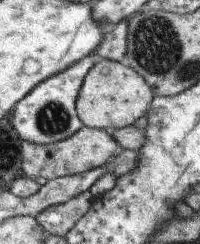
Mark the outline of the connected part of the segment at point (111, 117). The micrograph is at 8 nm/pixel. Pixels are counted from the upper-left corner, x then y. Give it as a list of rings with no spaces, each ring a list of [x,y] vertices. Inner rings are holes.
[[[96,59],[80,86],[75,101],[76,115],[89,128],[123,128],[132,125],[138,117],[146,113],[153,96],[149,85],[124,62]]]

